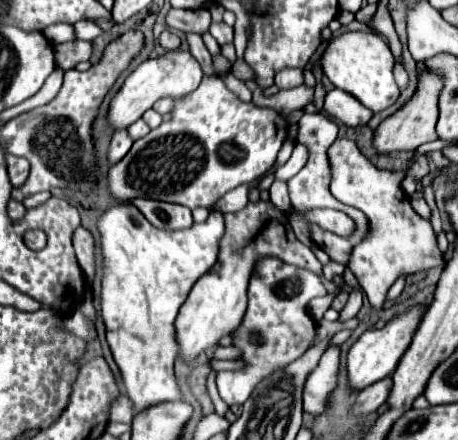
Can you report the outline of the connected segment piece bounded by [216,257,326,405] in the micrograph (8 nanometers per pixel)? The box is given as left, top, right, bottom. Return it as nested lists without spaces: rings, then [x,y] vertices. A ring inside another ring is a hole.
[[[272,257],[260,259],[256,263],[248,287],[246,317],[238,325],[238,329],[230,333],[232,345],[242,353],[240,361],[244,363],[244,367],[236,371],[218,371],[216,377],[216,385],[224,403],[242,405],[260,379],[268,377],[268,373],[272,373],[274,369],[280,369],[290,361],[298,359],[308,351],[308,347],[312,347],[312,343],[316,341],[316,321],[308,313],[308,303],[314,297],[322,295],[326,295],[326,287],[322,285],[322,279],[310,269],[302,269],[288,263],[276,263],[276,259]],[[252,331],[264,335],[262,345],[250,343]]]

